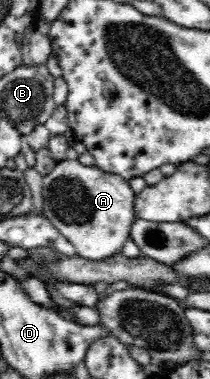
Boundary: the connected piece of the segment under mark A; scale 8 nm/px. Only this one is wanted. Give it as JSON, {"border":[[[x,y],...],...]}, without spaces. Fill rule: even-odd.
{"border":[[[79,160],[56,163],[51,174],[43,176],[43,212],[76,248],[77,255],[91,260],[103,260],[121,253],[123,244],[129,240],[136,218],[136,192],[129,181],[117,174],[101,171],[97,166],[83,166]]]}

